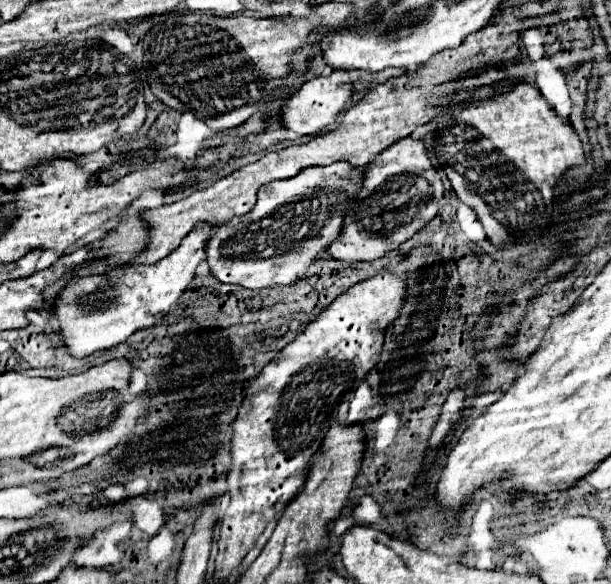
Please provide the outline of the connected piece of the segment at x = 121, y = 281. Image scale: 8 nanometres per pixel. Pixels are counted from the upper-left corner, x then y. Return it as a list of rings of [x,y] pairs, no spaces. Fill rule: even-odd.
[[[212,225],[196,227],[178,249],[154,265],[132,265],[116,275],[92,275],[70,281],[54,301],[56,329],[62,333],[62,343],[76,359],[84,359],[96,351],[124,343],[132,333],[152,327],[180,299],[198,263],[206,261],[206,241]]]

